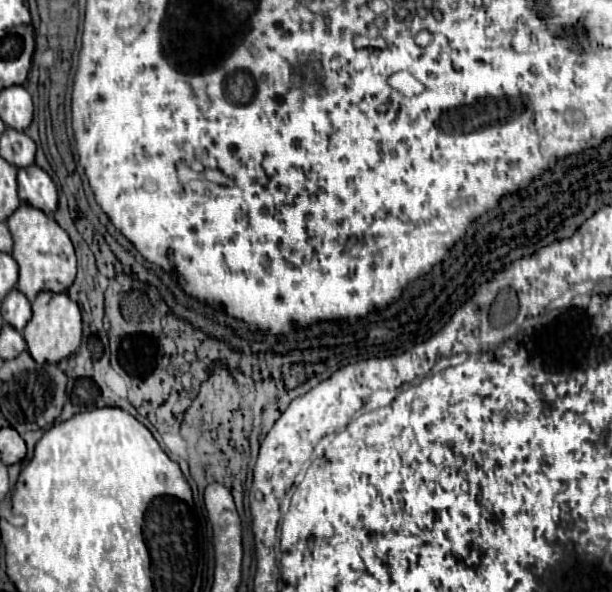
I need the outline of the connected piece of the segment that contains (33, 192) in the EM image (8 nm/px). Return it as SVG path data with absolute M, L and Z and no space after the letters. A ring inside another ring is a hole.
M37 164L21 168L17 174L17 184L19 198L25 200L29 206L45 212L47 216L57 210L57 186L53 178Z

